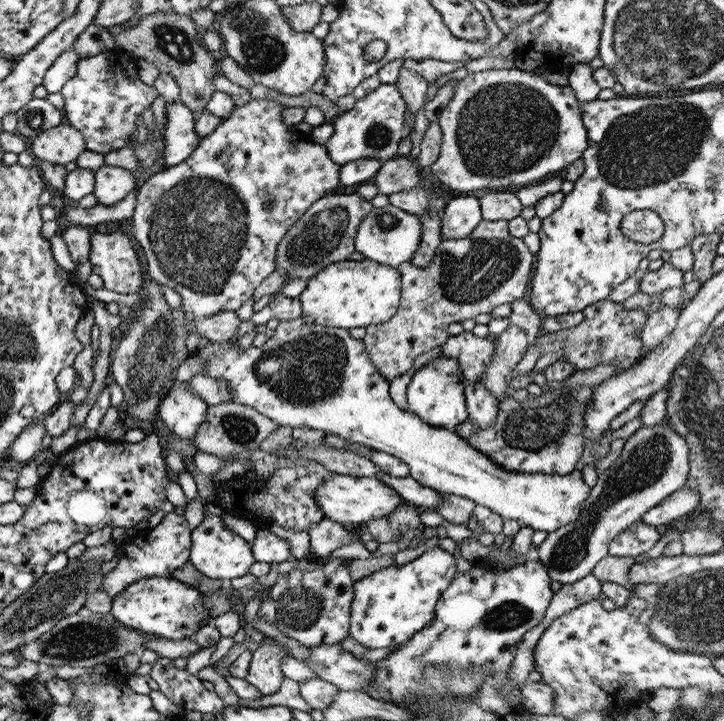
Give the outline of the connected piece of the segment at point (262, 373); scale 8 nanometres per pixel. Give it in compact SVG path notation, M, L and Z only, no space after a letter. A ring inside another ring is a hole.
M297 317L280 321L273 335L260 347L249 345L246 349L239 349L234 343L235 340L209 342L203 351L194 352L193 355L202 362L202 374L223 379L232 390L231 402L252 407L279 427L307 427L321 431L325 436L336 435L345 442L363 444L372 450L391 454L408 465L409 476L419 485L472 500L474 504L485 506L503 518L519 521L521 526L535 531L554 532L576 520L583 510L590 488L581 481L579 471L573 470L567 475L503 471L484 454L471 449L467 440L461 439L458 434L427 426L419 418L395 406L388 395L388 381L371 364L363 342L353 339L347 329L307 324Z

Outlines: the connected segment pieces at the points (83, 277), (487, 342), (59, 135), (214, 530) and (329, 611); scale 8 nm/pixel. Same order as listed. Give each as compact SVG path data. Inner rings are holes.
M68 226L64 228L60 235L75 265L75 278L81 284L87 284L87 276L91 273L88 261L90 234L90 228Z
M463 331L446 338L441 344L438 357L449 357L457 360L462 375L468 383L481 382L492 356L494 355L494 340L490 337L477 337L471 331Z
M57 125L48 128L34 136L29 141L29 154L35 161L44 160L57 165L65 165L67 162L73 162L86 148L84 147L82 134L69 125Z
M213 503L203 504L203 519L199 525L191 531L191 548L189 548L188 561L207 578L222 579L225 583L231 578L239 578L247 574L250 566L256 560L251 555L251 546L235 534L235 532L227 529L221 515L224 513Z
M337 558L309 571L291 569L280 574L270 587L268 597L260 603L255 621L261 618L273 624L279 632L308 648L341 643L348 635L354 583L349 577L347 563L348 560Z

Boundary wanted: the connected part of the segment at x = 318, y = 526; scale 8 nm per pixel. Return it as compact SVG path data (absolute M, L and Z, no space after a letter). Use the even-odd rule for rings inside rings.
M321 519L308 528L309 554L317 558L329 555L333 550L351 542L364 542L367 536L357 535L349 531L347 525L342 525L329 519Z

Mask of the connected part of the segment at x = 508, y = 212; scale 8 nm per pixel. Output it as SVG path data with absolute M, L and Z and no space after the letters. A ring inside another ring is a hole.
M503 191L480 193L478 201L483 220L508 221L523 208L514 193Z

